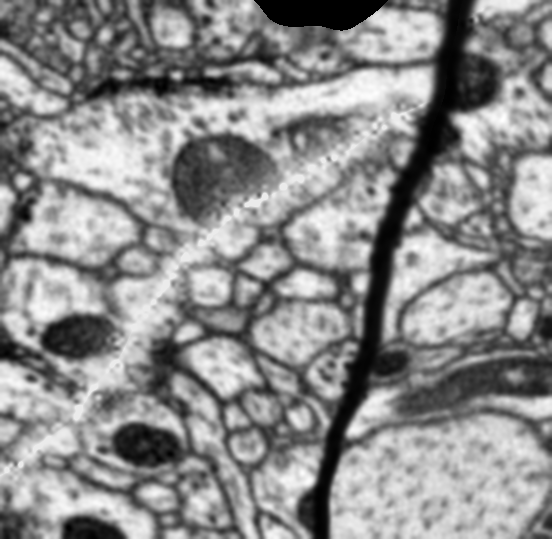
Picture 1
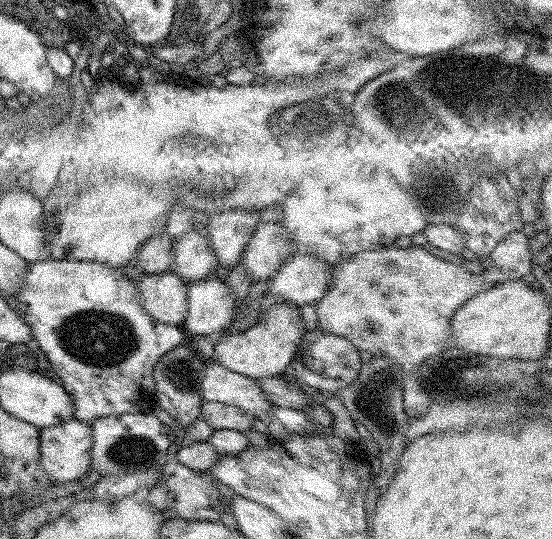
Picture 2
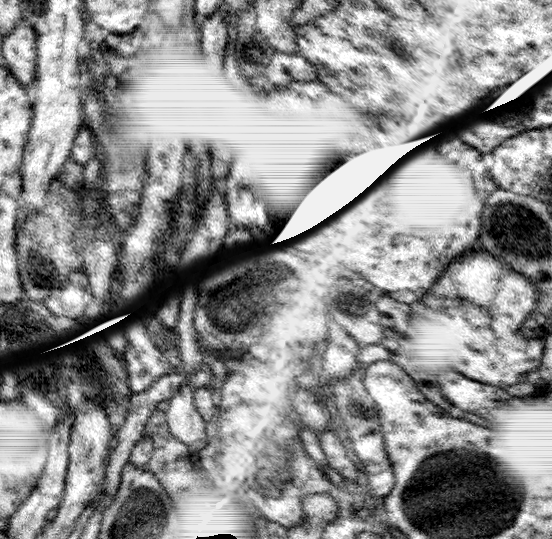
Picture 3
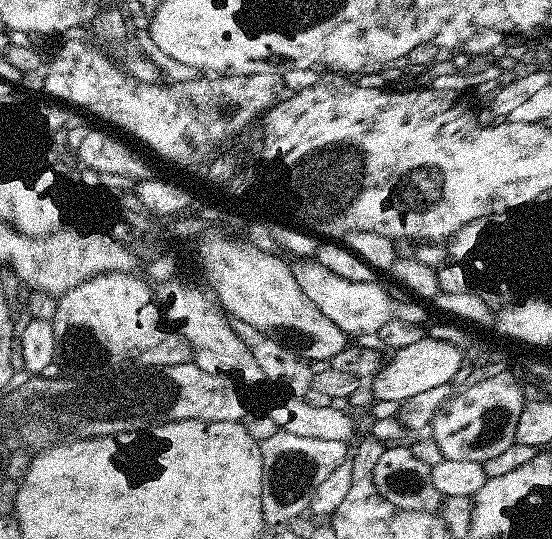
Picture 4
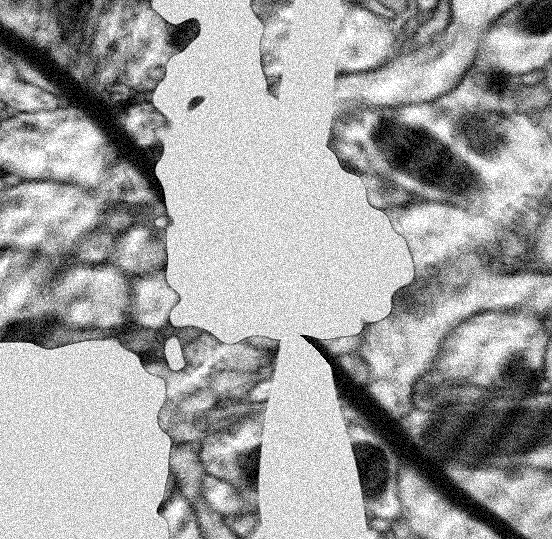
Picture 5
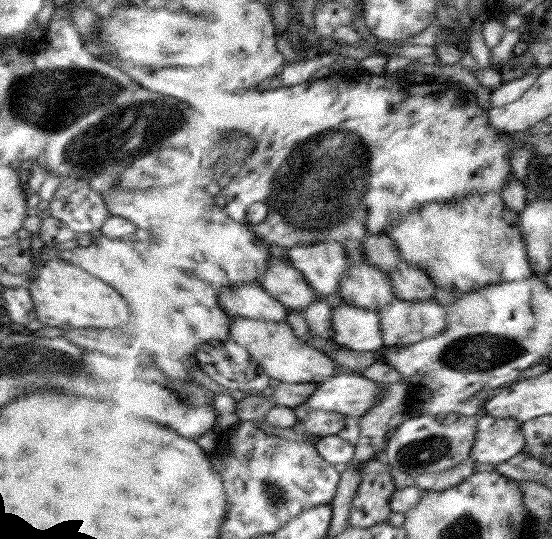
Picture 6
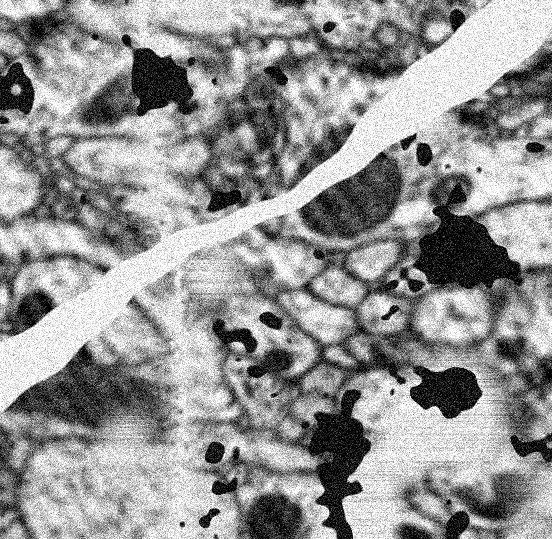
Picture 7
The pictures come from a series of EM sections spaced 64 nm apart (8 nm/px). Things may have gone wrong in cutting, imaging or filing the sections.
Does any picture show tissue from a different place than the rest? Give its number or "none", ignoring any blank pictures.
3

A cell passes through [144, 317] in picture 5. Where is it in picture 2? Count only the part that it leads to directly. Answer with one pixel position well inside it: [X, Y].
[211, 308]

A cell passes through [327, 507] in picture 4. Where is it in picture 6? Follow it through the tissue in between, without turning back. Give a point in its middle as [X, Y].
[308, 527]

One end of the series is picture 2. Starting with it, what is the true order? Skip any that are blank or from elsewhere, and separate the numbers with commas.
2, 6, 1, 5, 7, 4

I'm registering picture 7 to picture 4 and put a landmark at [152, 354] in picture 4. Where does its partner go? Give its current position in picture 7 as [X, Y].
[149, 369]

